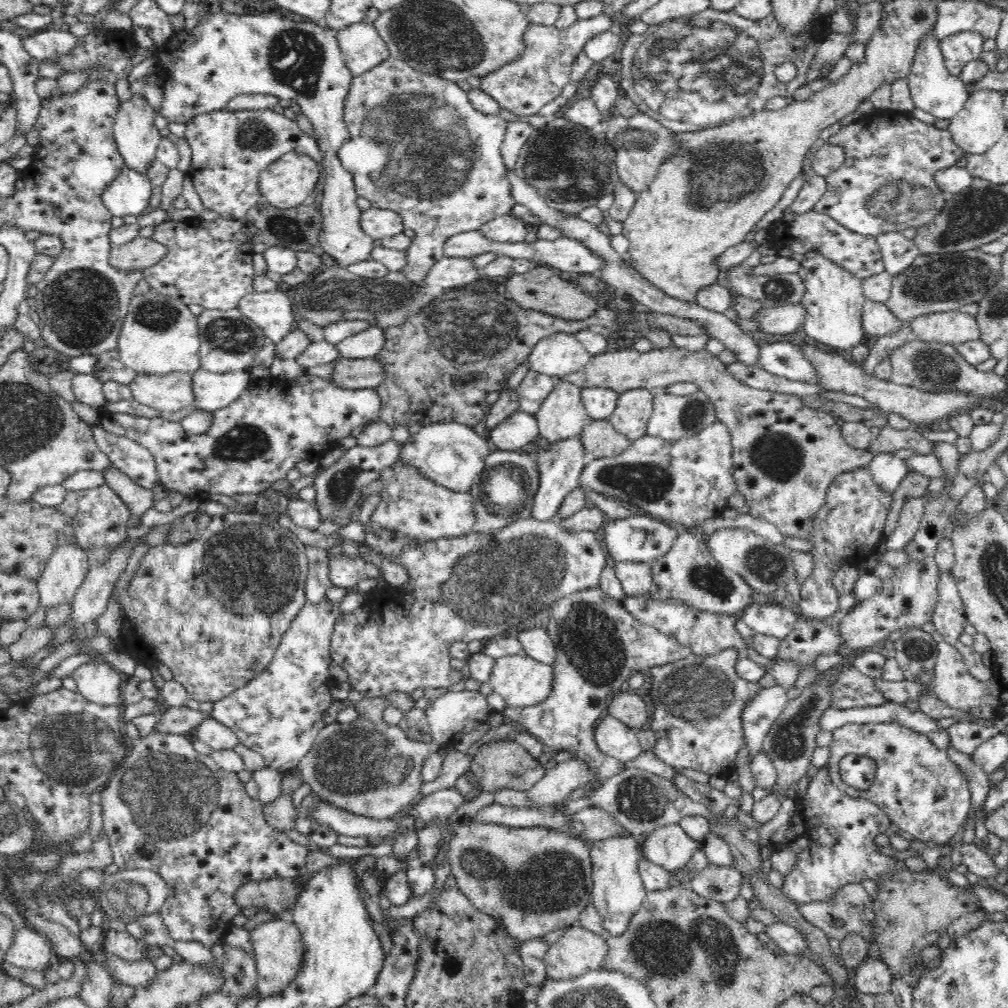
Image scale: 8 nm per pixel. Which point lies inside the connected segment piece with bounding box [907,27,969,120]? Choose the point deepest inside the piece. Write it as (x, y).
(933, 89)

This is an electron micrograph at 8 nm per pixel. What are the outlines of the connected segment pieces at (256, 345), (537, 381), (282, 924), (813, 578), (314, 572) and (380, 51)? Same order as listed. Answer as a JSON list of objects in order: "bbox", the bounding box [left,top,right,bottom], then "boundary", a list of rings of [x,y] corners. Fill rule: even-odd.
[{"bbox":[197,308,267,373],"boundary":[[[239,308],[205,309],[197,318],[200,337],[200,368],[208,372],[224,373],[244,371],[252,366],[260,348],[264,348],[267,336],[258,324],[242,315]]]},{"bbox":[516,369,554,415],"boundary":[[[529,369],[516,388],[521,410],[535,415],[540,410],[542,402],[546,400],[546,396],[554,389],[554,386],[551,376]]]},{"bbox":[251,918,304,996],"boundary":[[[279,918],[264,922],[252,930],[251,942],[257,968],[257,996],[272,996],[276,992],[284,992],[284,988],[288,988],[288,984],[296,978],[304,964],[302,938],[296,923],[288,923]]]},{"bbox":[796,467,892,620],"boundary":[[[870,467],[855,468],[836,476],[827,490],[826,502],[816,513],[809,540],[812,548],[813,571],[801,586],[801,599],[796,607],[801,617],[824,620],[838,612],[840,594],[834,590],[832,576],[842,566],[859,567],[859,562],[872,555],[884,537],[884,524],[892,508],[892,493],[882,491]],[[843,560],[843,564],[842,564]]]},{"bbox":[304,546,333,604],"boundary":[[[308,546],[304,550],[309,562],[305,595],[308,603],[319,604],[325,599],[328,589],[333,587],[329,577],[328,550],[316,546]]]},{"bbox":[336,24,389,76],"boundary":[[[350,24],[344,30],[337,31],[336,37],[352,76],[372,70],[389,57],[389,48],[373,24]]]}]

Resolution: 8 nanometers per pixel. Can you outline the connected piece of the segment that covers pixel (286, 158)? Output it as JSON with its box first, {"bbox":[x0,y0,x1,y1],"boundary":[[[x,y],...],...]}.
{"bbox":[260,151,319,208],"boundary":[[[296,151],[287,152],[261,173],[260,195],[275,208],[295,208],[313,195],[319,177],[318,162],[312,157]]]}

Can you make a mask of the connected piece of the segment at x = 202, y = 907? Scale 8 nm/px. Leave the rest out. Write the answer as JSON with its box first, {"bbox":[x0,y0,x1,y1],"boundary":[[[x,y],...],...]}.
{"bbox":[101,732,309,948],"boundary":[[[153,732],[150,735],[146,736],[144,739],[139,739],[138,741],[134,741],[134,747],[131,750],[131,753],[128,756],[124,756],[124,760],[120,762],[120,765],[114,770],[112,774],[112,778],[109,780],[108,784],[101,790],[101,804],[103,810],[103,828],[105,834],[108,837],[111,850],[113,851],[113,863],[116,866],[119,866],[119,870],[126,870],[132,868],[146,868],[148,870],[153,870],[157,872],[163,879],[164,882],[170,887],[172,890],[171,895],[168,896],[166,902],[162,905],[160,910],[160,915],[162,915],[162,919],[164,919],[164,923],[166,923],[166,927],[169,929],[170,939],[174,941],[184,941],[191,942],[196,941],[204,944],[205,946],[211,948],[213,944],[222,943],[224,936],[228,933],[228,930],[233,925],[232,919],[236,914],[239,913],[240,907],[236,904],[235,901],[235,892],[242,886],[250,881],[260,881],[260,880],[268,880],[268,878],[302,878],[302,876],[306,875],[306,856],[308,856],[309,850],[306,849],[306,846],[297,844],[295,841],[292,841],[285,832],[279,831],[278,829],[272,828],[265,819],[263,815],[263,803],[258,799],[254,799],[246,793],[245,783],[242,782],[237,773],[224,771],[219,767],[219,764],[216,764],[216,761],[211,756],[200,756],[200,754],[192,747],[192,736],[186,735],[176,735],[171,733],[162,733],[162,732]]]}

